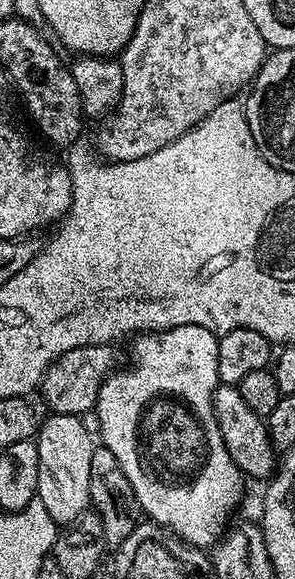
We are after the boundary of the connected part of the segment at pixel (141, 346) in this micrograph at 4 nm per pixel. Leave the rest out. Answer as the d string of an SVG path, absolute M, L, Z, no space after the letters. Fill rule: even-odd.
M177 326L171 330L159 330L157 332L142 332L133 339L134 342L134 366L127 370L111 373L103 382L98 393L98 426L102 429L100 434L101 445L106 446L109 452L116 456L116 461L123 469L124 476L132 486L132 492L138 501L138 508L149 521L155 522L157 526L163 526L169 530L176 538L181 538L183 543L190 548L202 548L198 546L213 547L218 539L226 533L228 523L231 521L230 513L238 506L238 501L242 498L242 482L244 475L242 469L232 460L228 448L222 439L222 433L218 427L218 421L214 415L214 392L216 389L216 335L208 328L199 326ZM162 398L190 398L190 410L182 402L165 402Z

